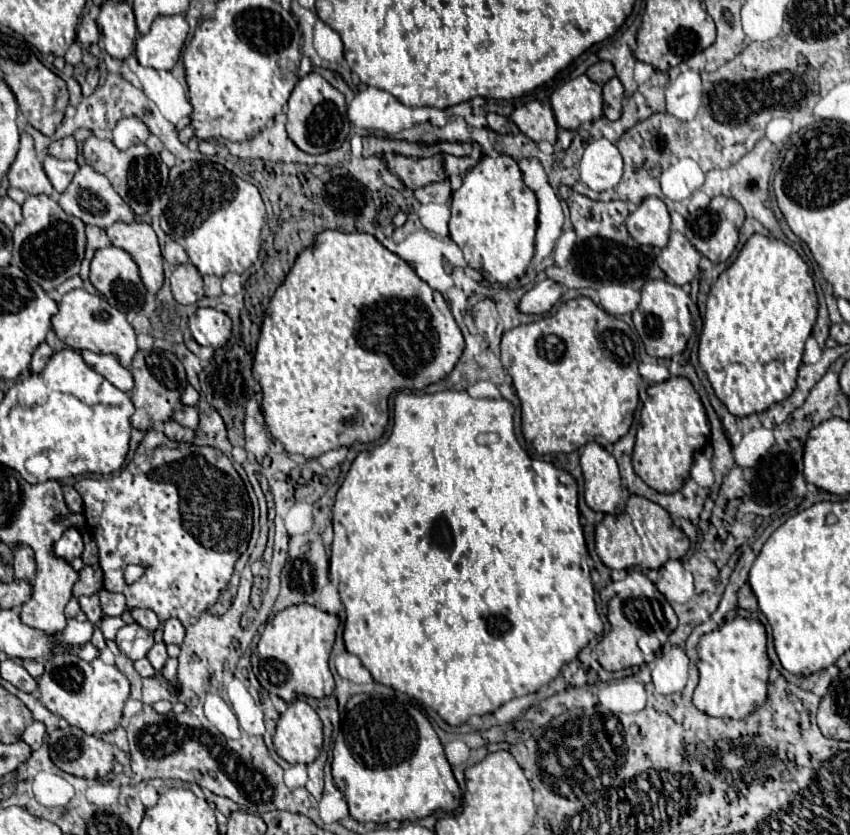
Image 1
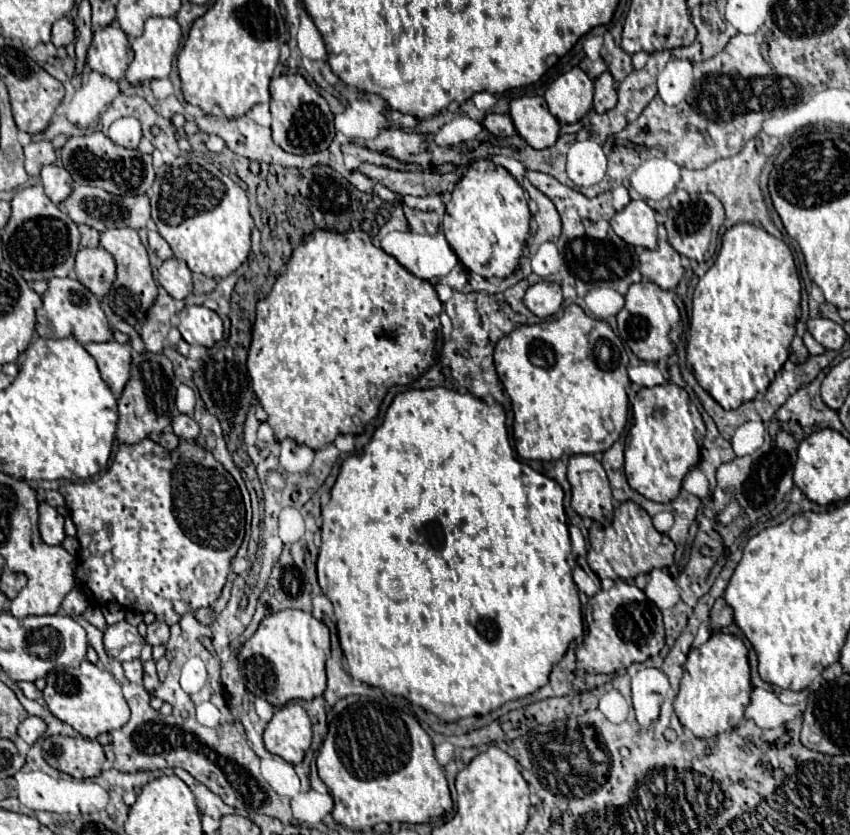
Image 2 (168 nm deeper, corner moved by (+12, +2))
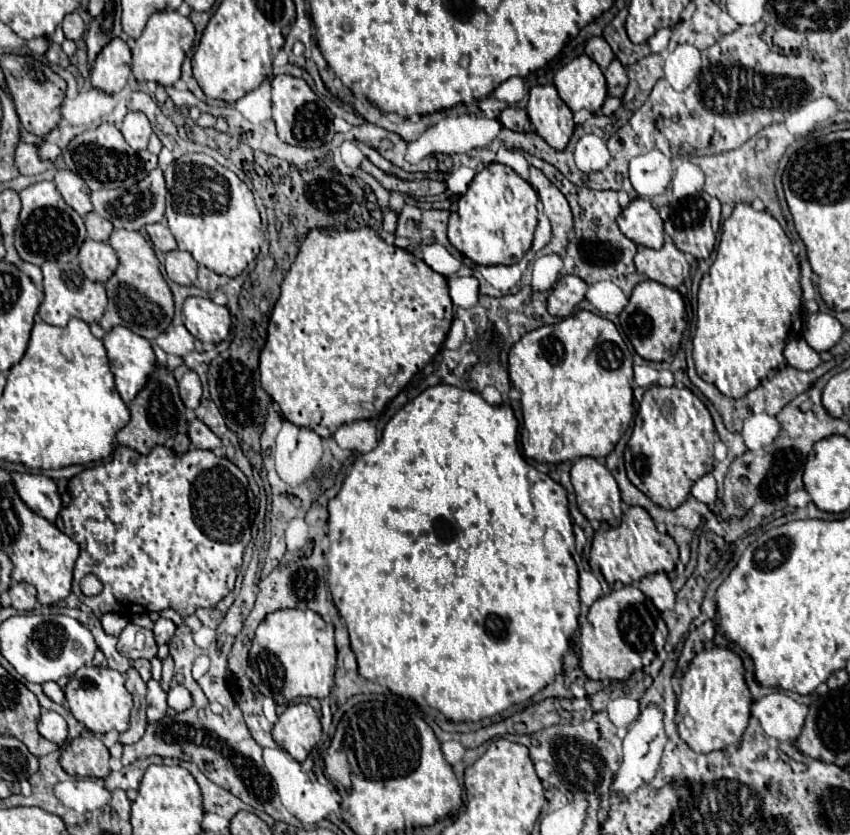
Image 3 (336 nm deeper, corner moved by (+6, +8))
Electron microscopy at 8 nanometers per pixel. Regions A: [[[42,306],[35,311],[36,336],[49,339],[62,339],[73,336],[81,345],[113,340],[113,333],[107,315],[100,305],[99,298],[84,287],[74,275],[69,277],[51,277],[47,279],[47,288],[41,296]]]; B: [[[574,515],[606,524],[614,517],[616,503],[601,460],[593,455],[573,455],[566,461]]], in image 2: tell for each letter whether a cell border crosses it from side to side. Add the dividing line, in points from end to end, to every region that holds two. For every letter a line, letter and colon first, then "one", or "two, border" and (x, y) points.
A: one
B: one

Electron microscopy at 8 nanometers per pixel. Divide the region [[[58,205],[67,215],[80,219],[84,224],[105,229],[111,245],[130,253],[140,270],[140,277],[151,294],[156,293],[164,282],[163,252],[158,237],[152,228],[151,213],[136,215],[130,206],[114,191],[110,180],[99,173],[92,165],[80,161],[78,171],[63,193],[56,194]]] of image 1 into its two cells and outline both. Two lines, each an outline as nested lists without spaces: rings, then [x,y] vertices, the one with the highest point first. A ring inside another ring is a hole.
[[[80,161],[78,171],[76,171],[72,181],[70,181],[63,193],[56,194],[56,200],[67,215],[80,219],[84,224],[100,227],[100,229],[106,230],[107,227],[111,227],[118,221],[151,222],[151,213],[136,215],[133,209],[114,191],[110,180],[84,161]]]
[[[124,222],[107,227],[111,245],[130,253],[140,270],[140,277],[151,294],[156,293],[164,282],[163,252],[158,237],[148,222]]]

